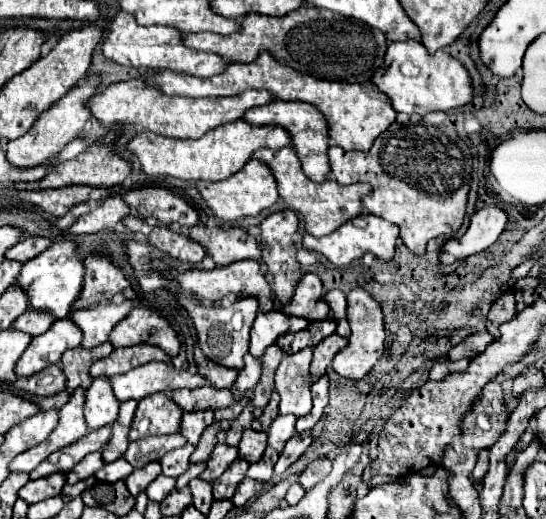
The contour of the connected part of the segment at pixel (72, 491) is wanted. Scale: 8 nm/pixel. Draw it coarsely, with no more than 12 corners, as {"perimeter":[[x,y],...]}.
{"perimeter":[[95,477],[66,484],[60,496],[67,503],[97,483]]}

